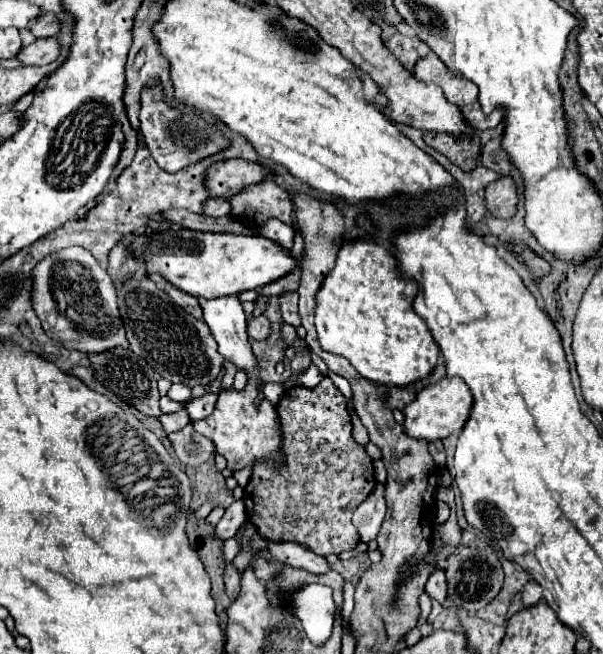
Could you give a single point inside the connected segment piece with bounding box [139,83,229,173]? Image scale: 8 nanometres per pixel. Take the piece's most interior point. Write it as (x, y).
(176, 137)

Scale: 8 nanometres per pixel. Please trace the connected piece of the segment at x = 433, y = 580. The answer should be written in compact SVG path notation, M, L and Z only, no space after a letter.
M437 567L437 569L431 573L431 577L429 577L427 585L425 585L425 593L427 593L431 599L435 599L435 601L439 601L441 605L445 605L445 599L447 599L447 583L445 583L445 573L443 573L443 569Z

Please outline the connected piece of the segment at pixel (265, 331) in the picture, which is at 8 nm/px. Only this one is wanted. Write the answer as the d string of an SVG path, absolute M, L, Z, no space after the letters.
M261 315L261 317L257 317L257 319L251 319L251 321L247 323L247 333L249 333L249 337L251 337L251 339L259 339L259 341L267 339L267 337L269 337L269 333L271 333L267 317L265 317L265 315Z

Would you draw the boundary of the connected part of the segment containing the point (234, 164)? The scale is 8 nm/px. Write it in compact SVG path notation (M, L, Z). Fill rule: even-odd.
M229 159L215 163L207 171L207 187L211 197L233 197L249 185L261 183L271 175L271 169L245 161L245 159Z

